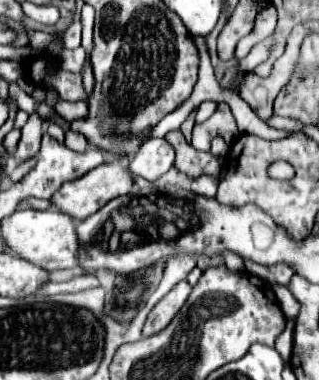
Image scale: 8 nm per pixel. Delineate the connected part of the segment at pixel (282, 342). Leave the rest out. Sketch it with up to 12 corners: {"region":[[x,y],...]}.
{"region":[[286,317],[286,329],[276,339],[276,350],[289,361],[295,322]]}

